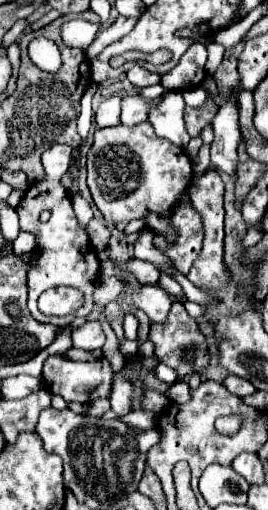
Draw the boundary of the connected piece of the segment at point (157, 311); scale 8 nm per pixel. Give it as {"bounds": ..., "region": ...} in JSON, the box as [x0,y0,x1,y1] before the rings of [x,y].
{"bounds":[134,285,174,323],"region":[[[144,285],[140,291],[134,293],[134,303],[147,314],[151,321],[164,323],[170,309],[168,297],[174,297],[174,295]]]}

